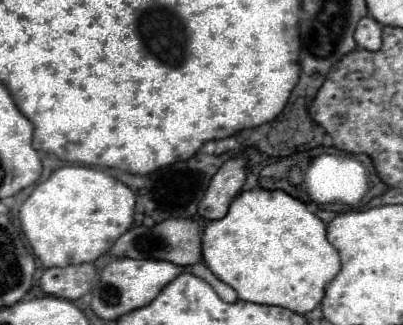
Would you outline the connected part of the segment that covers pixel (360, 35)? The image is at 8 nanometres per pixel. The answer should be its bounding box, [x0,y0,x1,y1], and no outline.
[354,17,382,51]

